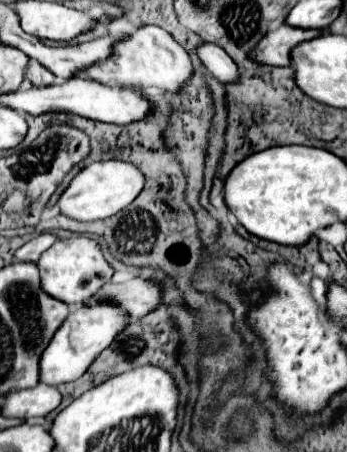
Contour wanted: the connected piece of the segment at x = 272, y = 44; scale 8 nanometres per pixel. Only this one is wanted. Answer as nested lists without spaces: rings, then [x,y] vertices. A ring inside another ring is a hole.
[[[283,23],[279,29],[269,31],[263,41],[257,45],[257,53],[253,53],[255,61],[267,63],[267,65],[289,65],[291,63],[291,51],[297,47],[297,43],[303,43],[307,39],[315,39],[319,35],[327,33],[327,29],[293,29],[291,25]]]

